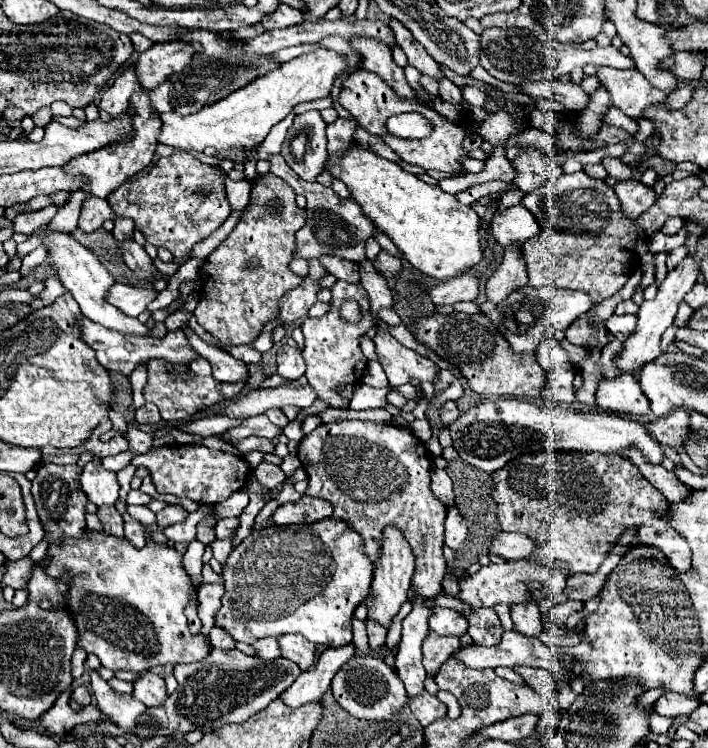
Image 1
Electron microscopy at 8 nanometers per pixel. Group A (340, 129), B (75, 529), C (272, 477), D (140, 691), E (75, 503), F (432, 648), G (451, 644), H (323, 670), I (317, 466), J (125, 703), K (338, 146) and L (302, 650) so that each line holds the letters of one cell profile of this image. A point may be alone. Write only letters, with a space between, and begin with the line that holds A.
A K
B E
C
D
F G
H
I
J
L

